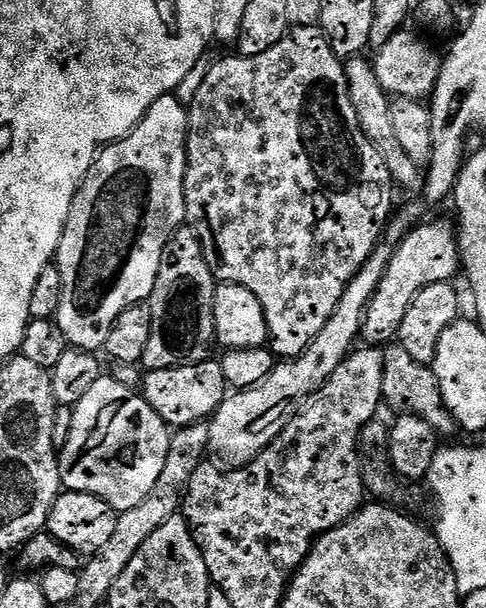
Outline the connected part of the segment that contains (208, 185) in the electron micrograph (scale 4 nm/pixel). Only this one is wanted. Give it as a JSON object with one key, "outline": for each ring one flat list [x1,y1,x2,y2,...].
{"outline":[[320,25,294,26,274,47,265,52,234,57,219,59,206,72,205,79,198,84,193,94,193,103,190,101,187,106,189,135,185,169,185,216,188,225,193,227,203,244,205,259,218,283,247,288,247,292,255,292,259,304,263,304,274,355,281,360,298,358,311,344,311,340,323,332,323,324,331,320,331,312,335,312,339,300,343,300,347,284,351,284,359,268,367,264,373,249,382,241,394,213,395,183,383,156,375,144,367,140,363,128,359,128,359,116,355,116,355,108,349,101,345,62,337,57,329,43,329,35,321,31]]}

